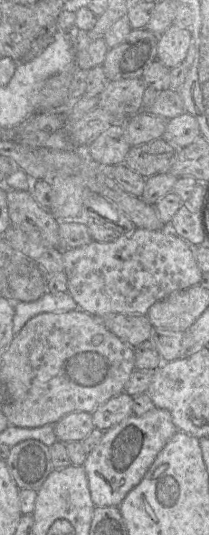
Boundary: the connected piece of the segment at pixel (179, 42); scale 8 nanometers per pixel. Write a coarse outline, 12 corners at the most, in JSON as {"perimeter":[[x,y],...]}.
{"perimeter":[[175,24],[158,42],[158,60],[168,68],[179,65],[192,34]]}

